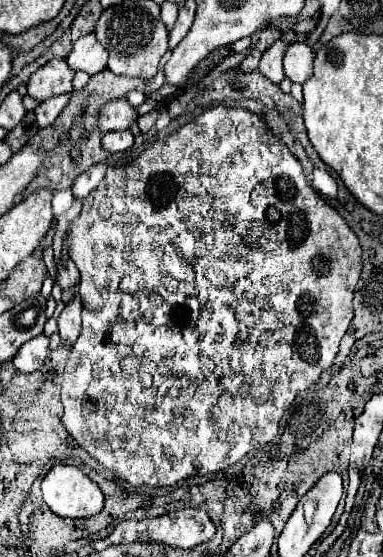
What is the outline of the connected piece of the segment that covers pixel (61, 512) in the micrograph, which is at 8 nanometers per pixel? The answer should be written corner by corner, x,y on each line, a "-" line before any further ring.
55,464
41,484
43,500
61,518
87,518
103,508
103,492
77,466

